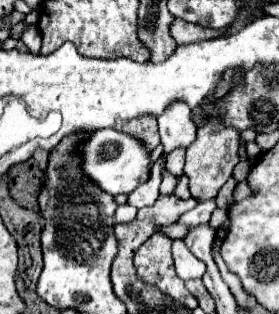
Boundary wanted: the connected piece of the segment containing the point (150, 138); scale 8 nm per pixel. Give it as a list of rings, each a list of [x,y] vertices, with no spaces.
[[[144,114],[134,120],[126,120],[122,130],[128,132],[130,136],[136,136],[138,140],[142,140],[148,146],[148,150],[154,150],[160,144],[156,116],[152,116],[152,114]]]

